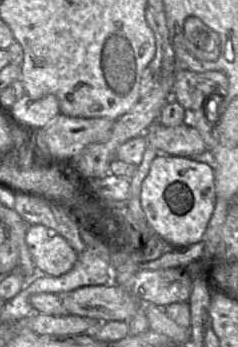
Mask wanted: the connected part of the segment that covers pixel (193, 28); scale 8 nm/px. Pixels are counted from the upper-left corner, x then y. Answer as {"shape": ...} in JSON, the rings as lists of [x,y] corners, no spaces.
{"shape":[[[189,17],[184,24],[185,45],[197,59],[215,61],[220,55],[219,35],[200,19]]]}

